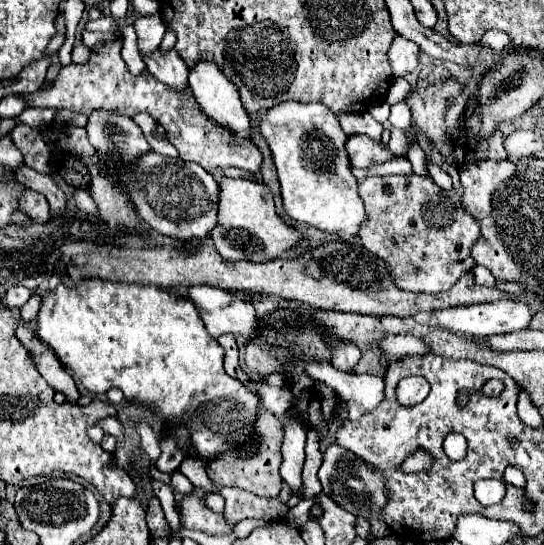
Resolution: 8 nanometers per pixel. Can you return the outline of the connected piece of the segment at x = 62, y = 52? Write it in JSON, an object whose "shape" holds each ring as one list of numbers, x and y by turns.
{"shape":[[67,33,67,39,65,39,63,47,59,49,59,61,61,61,61,65,69,65,71,63,71,47,73,47,73,41,75,41,75,35]]}

